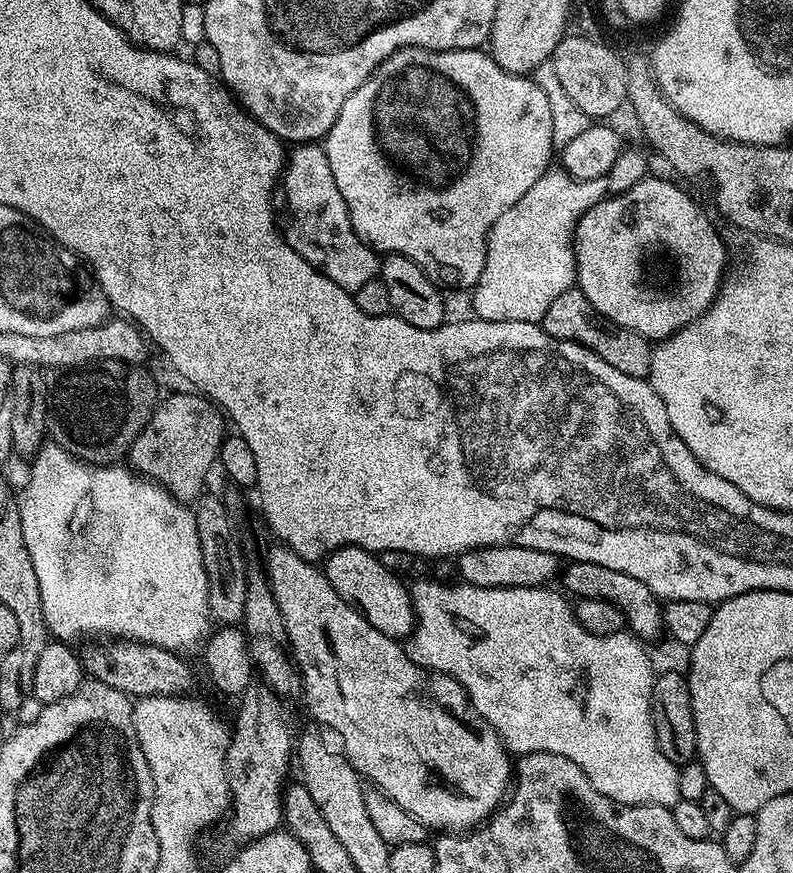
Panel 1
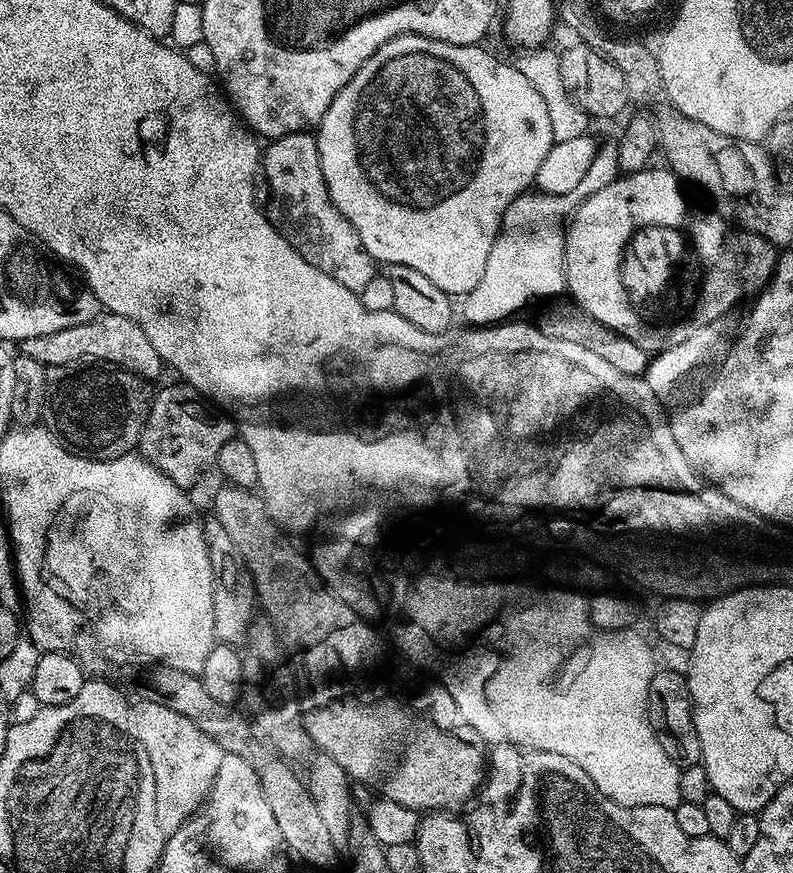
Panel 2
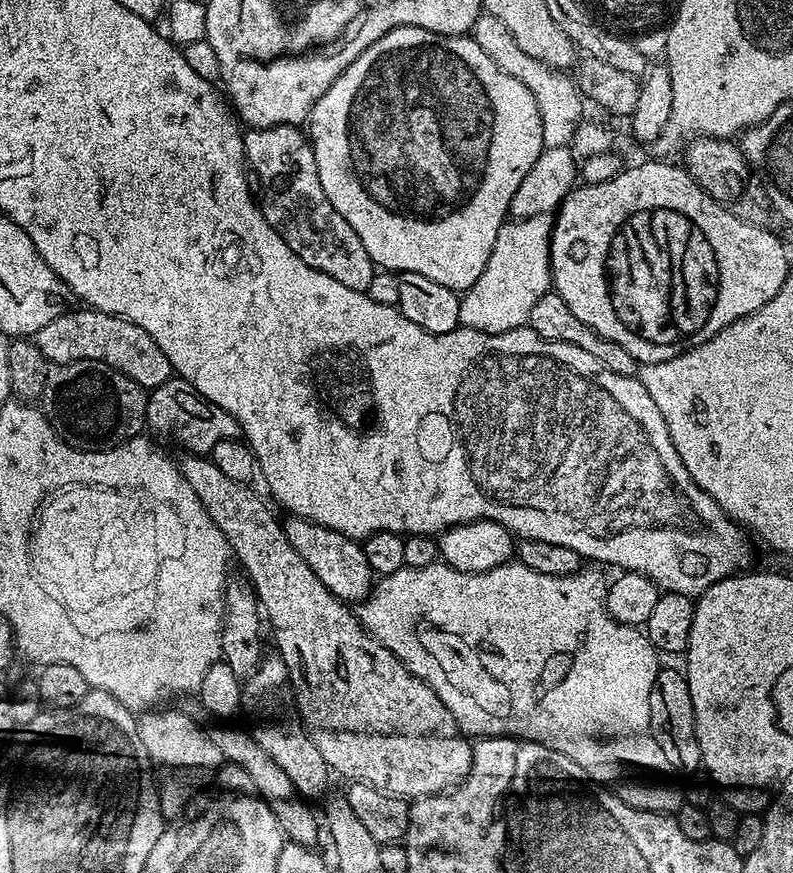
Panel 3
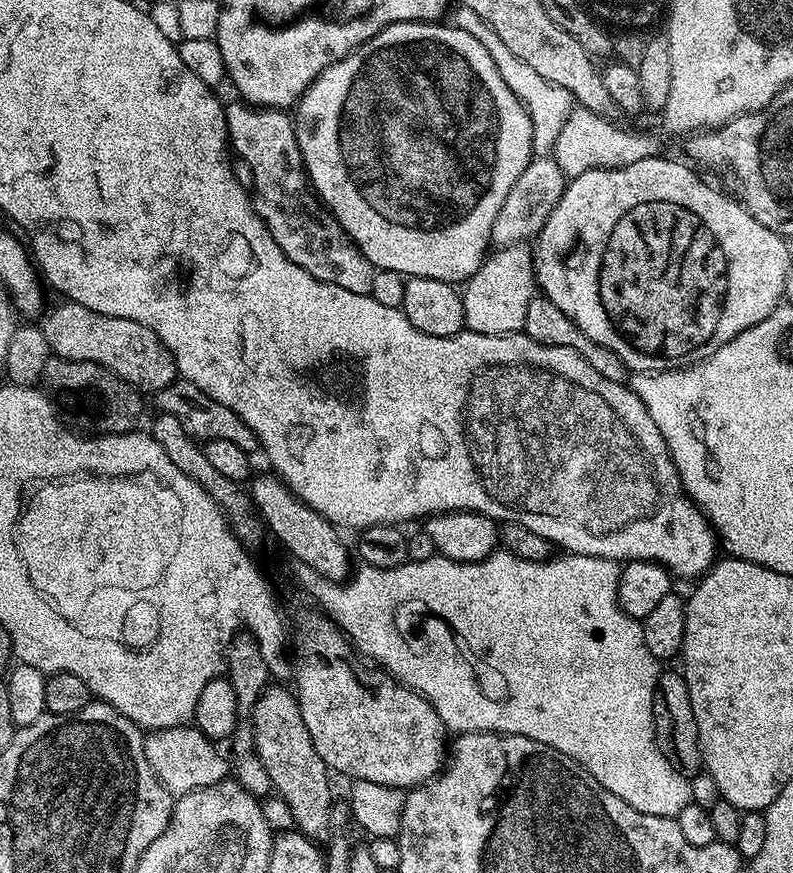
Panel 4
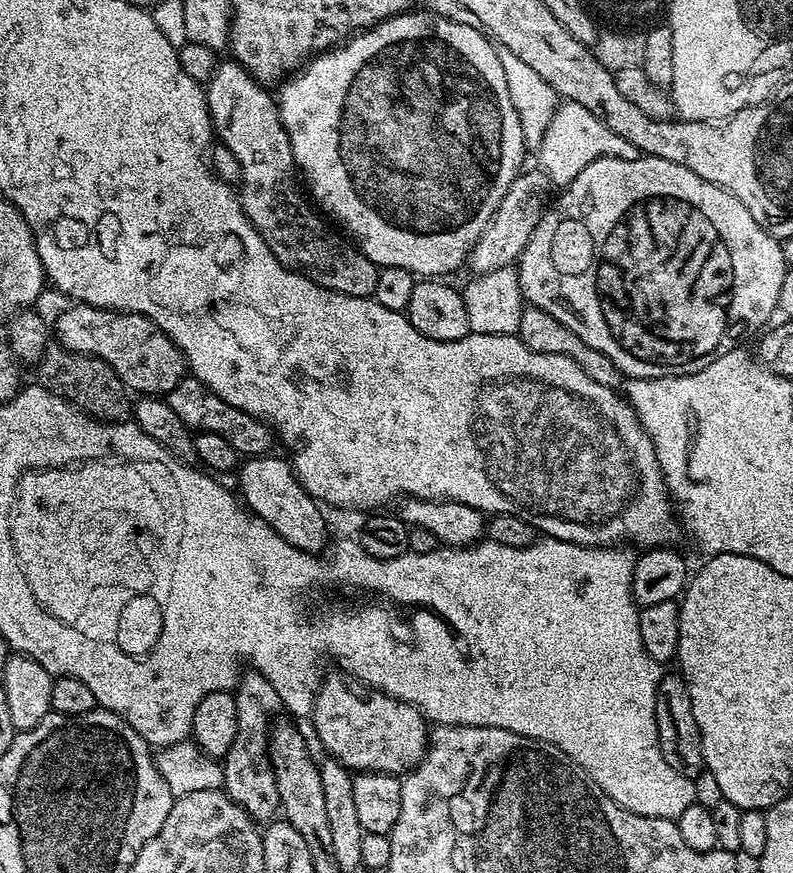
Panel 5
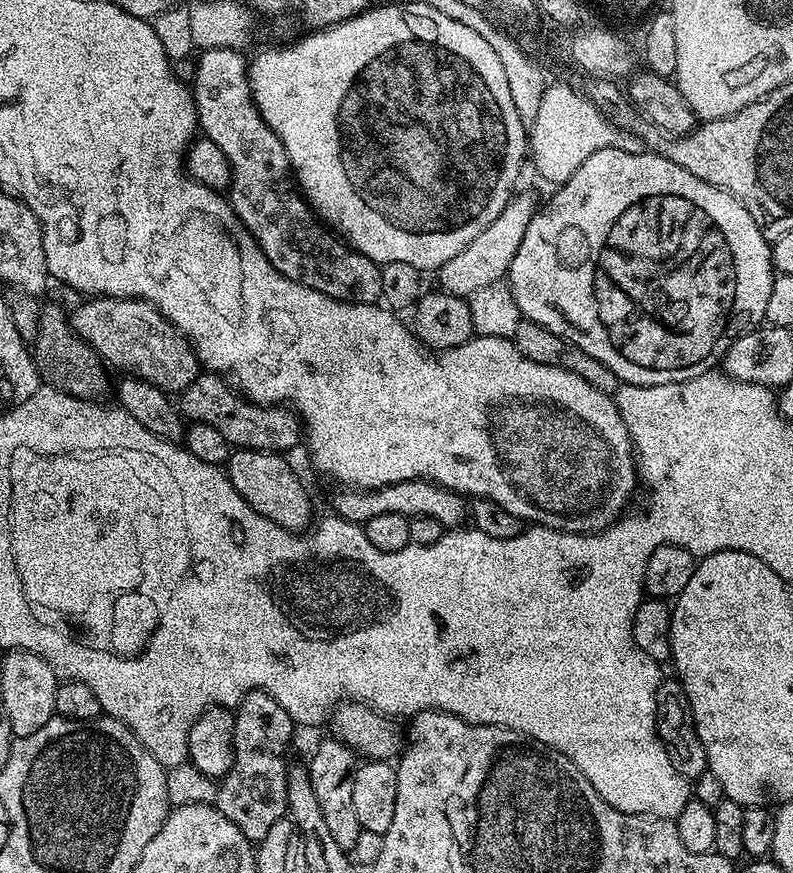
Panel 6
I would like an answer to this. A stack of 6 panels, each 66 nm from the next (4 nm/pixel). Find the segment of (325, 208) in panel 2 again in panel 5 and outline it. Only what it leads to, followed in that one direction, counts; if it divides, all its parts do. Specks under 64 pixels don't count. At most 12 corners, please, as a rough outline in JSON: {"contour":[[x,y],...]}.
{"contour":[[239,61],[204,93],[274,258],[375,297],[380,268],[320,221],[273,93]]}

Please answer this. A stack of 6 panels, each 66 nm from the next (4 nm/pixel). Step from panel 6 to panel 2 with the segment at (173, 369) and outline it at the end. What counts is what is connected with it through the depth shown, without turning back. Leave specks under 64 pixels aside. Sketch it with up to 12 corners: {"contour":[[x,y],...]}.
{"contour":[[109,311],[26,338],[45,368],[102,360],[149,382],[166,368],[146,330]]}

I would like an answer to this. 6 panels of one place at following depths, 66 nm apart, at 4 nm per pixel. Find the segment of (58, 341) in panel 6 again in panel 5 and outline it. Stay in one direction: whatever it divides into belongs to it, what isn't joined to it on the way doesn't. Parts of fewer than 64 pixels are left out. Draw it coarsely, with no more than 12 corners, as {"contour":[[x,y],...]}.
{"contour":[[49,343],[35,379],[95,420],[134,400],[106,362]]}

